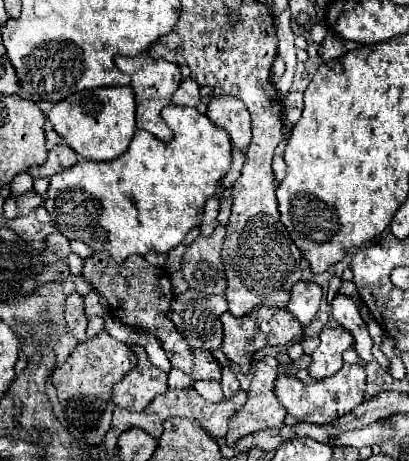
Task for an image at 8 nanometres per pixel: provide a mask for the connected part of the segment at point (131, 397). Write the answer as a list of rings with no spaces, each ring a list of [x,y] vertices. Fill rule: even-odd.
[[[132,344],[136,348],[138,364],[112,388],[112,400],[116,406],[126,410],[144,410],[154,396],[166,394],[168,390],[168,374],[154,368],[148,360],[148,354],[142,346]]]

